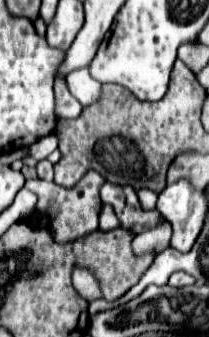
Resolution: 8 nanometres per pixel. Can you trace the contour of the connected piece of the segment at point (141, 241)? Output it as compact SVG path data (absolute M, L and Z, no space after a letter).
M161 224L157 228L151 228L151 230L135 236L133 242L131 242L131 248L133 248L133 252L137 256L147 254L147 252L159 254L165 248L169 248L169 240L171 240L171 226L169 224Z

